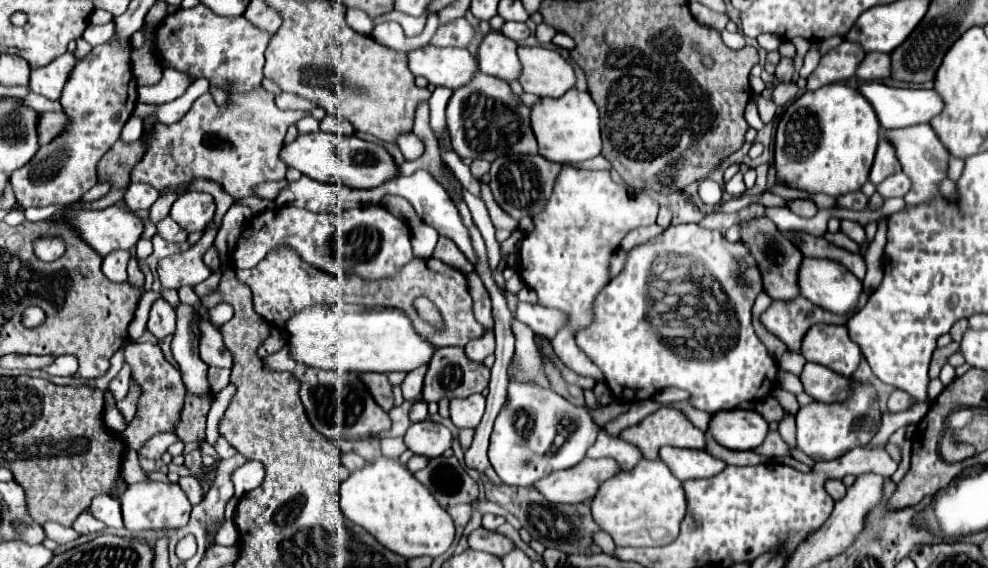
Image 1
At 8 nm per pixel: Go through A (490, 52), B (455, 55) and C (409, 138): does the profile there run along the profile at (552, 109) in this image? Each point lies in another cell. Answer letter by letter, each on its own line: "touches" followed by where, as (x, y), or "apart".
A: apart
B: apart
C: apart

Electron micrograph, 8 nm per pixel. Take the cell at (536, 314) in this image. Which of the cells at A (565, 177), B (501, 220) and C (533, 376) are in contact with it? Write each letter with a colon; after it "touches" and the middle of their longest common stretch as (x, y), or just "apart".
A: touches (557, 310)
B: apart
C: touches (528, 327)

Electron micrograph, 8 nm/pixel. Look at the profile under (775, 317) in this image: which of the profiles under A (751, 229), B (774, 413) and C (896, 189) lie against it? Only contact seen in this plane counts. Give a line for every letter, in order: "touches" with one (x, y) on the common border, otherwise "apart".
A: touches (787, 300)
B: apart
C: apart

